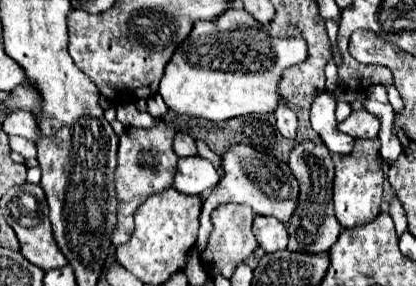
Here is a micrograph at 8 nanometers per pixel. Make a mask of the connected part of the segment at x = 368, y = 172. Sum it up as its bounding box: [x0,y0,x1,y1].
[333,139,383,227]

